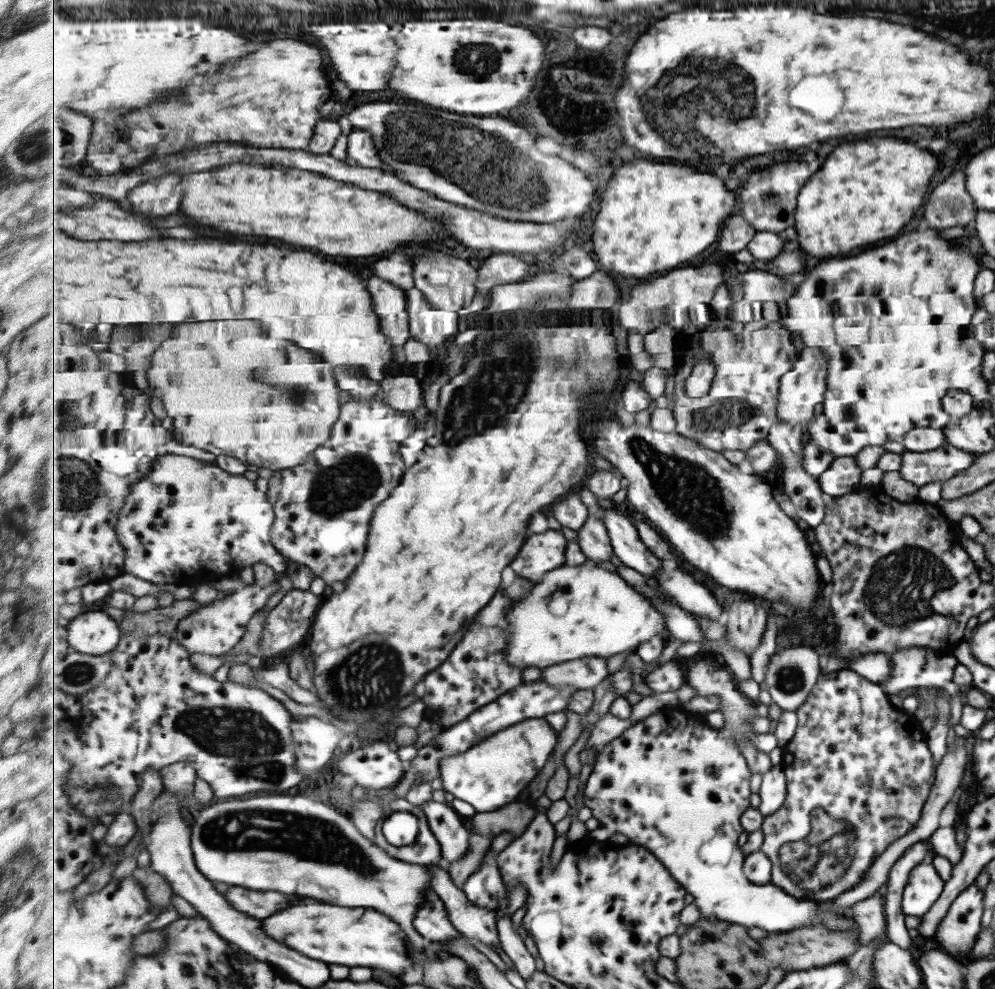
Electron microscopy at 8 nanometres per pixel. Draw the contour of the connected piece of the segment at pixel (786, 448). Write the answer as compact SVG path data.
M793 423L774 424L771 427L768 441L779 452L780 466L783 468L783 488L792 504L796 508L796 516L805 521L810 530L819 526L825 517L825 499L817 480L805 470L805 441L807 435L807 425Z

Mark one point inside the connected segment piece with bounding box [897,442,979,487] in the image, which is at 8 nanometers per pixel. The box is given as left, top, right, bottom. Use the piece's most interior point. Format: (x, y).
(919, 468)

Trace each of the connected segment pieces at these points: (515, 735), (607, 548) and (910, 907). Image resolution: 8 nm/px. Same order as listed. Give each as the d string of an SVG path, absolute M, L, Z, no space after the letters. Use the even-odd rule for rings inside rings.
M545 717L533 718L496 733L466 752L445 756L440 760L441 765L439 765L439 770L441 770L439 778L442 781L443 790L454 798L468 802L474 807L476 813L493 812L505 805L517 803L529 784L535 780L536 776L539 776L543 766L549 762L553 751L557 750L558 737L559 732L546 722Z
M599 514L589 516L587 524L579 530L578 538L589 562L603 562L605 564L605 562L611 562L611 558L616 556L607 527L599 518Z
M919 864L911 868L909 880L901 894L901 910L905 915L923 916L937 900L944 882L932 864Z

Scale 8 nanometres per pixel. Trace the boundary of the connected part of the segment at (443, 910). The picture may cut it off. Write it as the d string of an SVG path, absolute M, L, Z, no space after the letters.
M434 890L425 894L425 902L419 906L414 923L429 942L457 942L459 938L465 938L451 922L446 904Z

